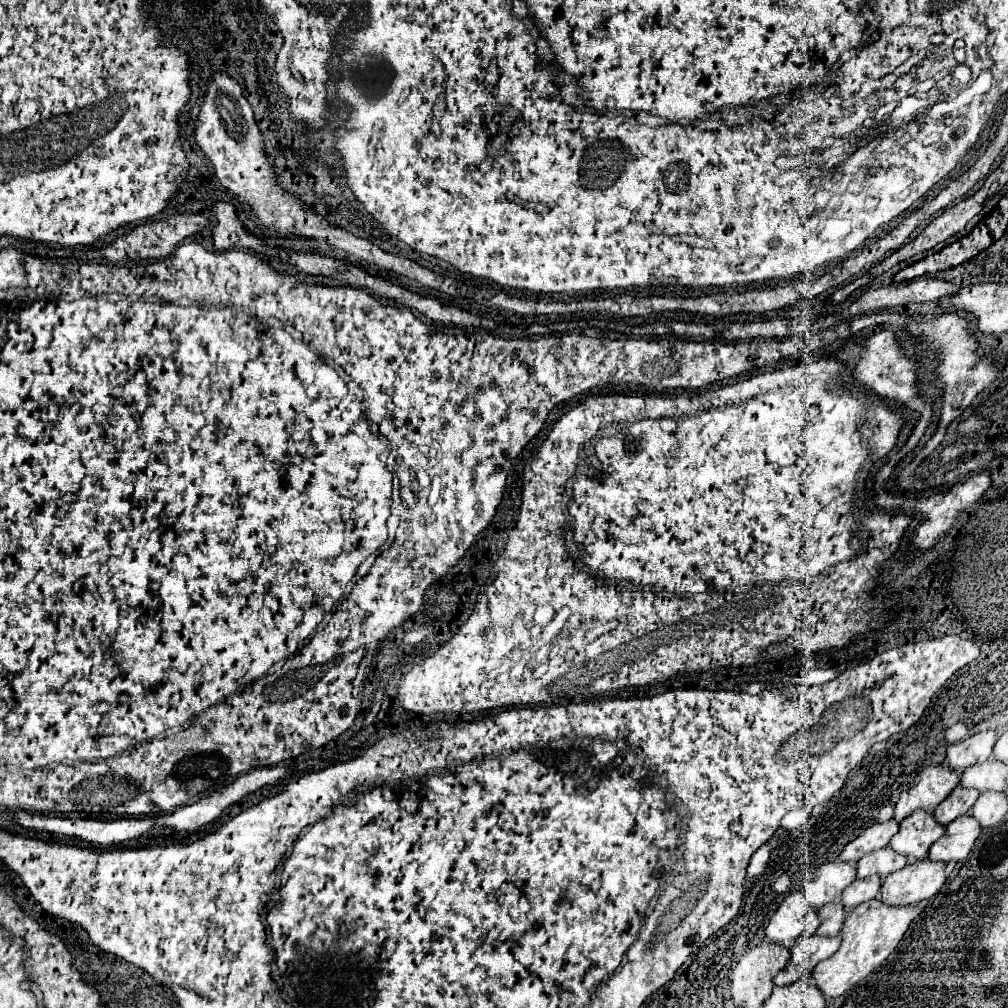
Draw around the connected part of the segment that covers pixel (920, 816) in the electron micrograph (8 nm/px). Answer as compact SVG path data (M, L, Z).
M914 812L900 822L900 830L890 840L890 848L910 860L924 860L930 846L944 834L944 826L936 824L934 814Z

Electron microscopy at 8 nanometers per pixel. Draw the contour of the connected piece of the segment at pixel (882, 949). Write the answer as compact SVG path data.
M870 900L870 902L864 902L856 908L852 908L842 926L840 950L832 958L820 962L814 968L812 976L814 976L816 986L828 998L836 998L836 996L842 996L848 990L852 990L860 980L864 980L868 974L872 974L876 968L882 966L882 962L896 950L904 932L908 930L912 920L922 910L924 910L924 902L896 908L896 906L886 906L880 900Z

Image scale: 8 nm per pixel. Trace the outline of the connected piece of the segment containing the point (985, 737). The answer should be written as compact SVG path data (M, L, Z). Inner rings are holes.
M986 730L980 734L974 734L958 744L952 744L946 754L946 764L954 772L964 772L968 766L986 762L992 756L992 748L996 742L996 732Z

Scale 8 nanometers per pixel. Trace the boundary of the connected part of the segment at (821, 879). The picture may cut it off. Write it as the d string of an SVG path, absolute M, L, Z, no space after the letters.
M830 862L822 866L822 874L806 884L804 898L812 908L840 900L844 888L856 880L856 866L850 862Z

